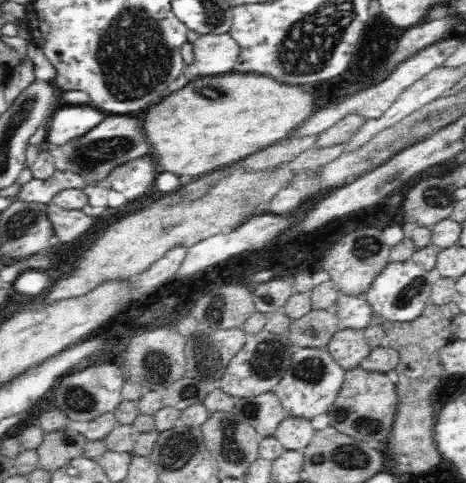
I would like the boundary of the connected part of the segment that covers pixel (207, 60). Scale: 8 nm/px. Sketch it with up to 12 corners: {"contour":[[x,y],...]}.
{"contour":[[229,32],[193,43],[198,77],[233,72],[241,46]]}

